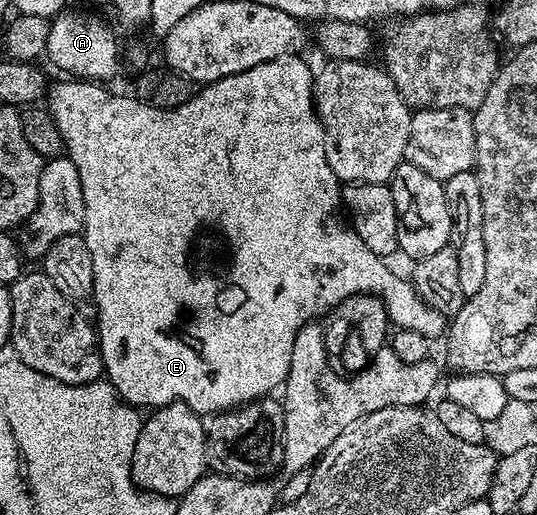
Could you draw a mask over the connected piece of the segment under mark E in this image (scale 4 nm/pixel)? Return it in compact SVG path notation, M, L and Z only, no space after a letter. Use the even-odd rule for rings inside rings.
M289 55L287 57L279 57L270 63L258 63L258 67L250 67L241 73L230 75L226 79L218 79L217 81L209 81L203 86L201 91L193 92L188 101L182 103L174 109L160 109L157 106L147 105L143 101L128 97L108 97L108 93L103 84L85 81L83 79L60 79L56 86L51 86L50 92L46 97L46 108L52 114L54 123L58 127L58 131L64 140L63 152L74 163L74 167L78 167L78 179L82 179L82 199L86 203L86 215L84 216L84 228L82 236L86 247L90 247L90 263L94 263L94 287L92 288L91 300L96 301L96 313L100 318L95 318L94 326L99 336L99 347L101 359L104 361L104 370L106 380L116 389L117 395L125 405L133 407L141 407L140 405L148 405L147 407L159 407L161 405L169 405L172 401L184 401L191 407L194 412L201 415L215 415L218 413L226 413L229 409L235 409L238 405L246 405L249 401L259 401L261 397L269 396L273 391L279 390L283 386L284 381L288 378L290 371L290 355L294 347L294 339L296 332L302 326L315 322L320 319L323 313L328 313L335 310L346 299L351 297L359 297L361 295L375 295L381 298L388 312L389 322L396 329L409 329L410 331L418 331L422 335L426 335L429 339L436 339L436 336L443 334L446 329L446 318L444 314L438 312L434 307L426 305L419 295L416 294L416 288L412 286L411 280L399 277L394 270L388 266L389 262L385 258L374 255L374 251L370 251L370 247L366 247L366 243L362 243L362 239L358 239L358 235L351 227L340 218L340 189L342 183L334 175L334 171L328 166L326 159L326 151L324 150L324 129L320 125L320 119L316 115L314 108L314 98L312 95L312 87L314 84L314 69L311 69L306 62L303 61L303 56Z

